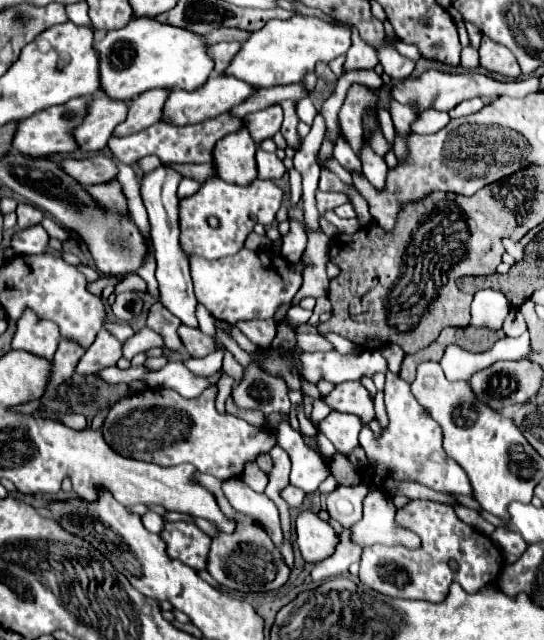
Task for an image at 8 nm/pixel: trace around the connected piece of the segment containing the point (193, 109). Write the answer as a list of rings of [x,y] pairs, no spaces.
[[[211,75],[211,79],[207,79],[207,83],[203,87],[199,87],[197,91],[171,91],[171,95],[167,97],[167,103],[163,105],[163,115],[161,115],[161,123],[167,125],[175,125],[175,127],[183,127],[183,125],[195,125],[201,123],[205,119],[217,117],[225,111],[229,111],[231,107],[239,105],[245,97],[249,97],[251,93],[255,93],[255,87],[235,79],[235,77],[221,77],[221,75]]]

